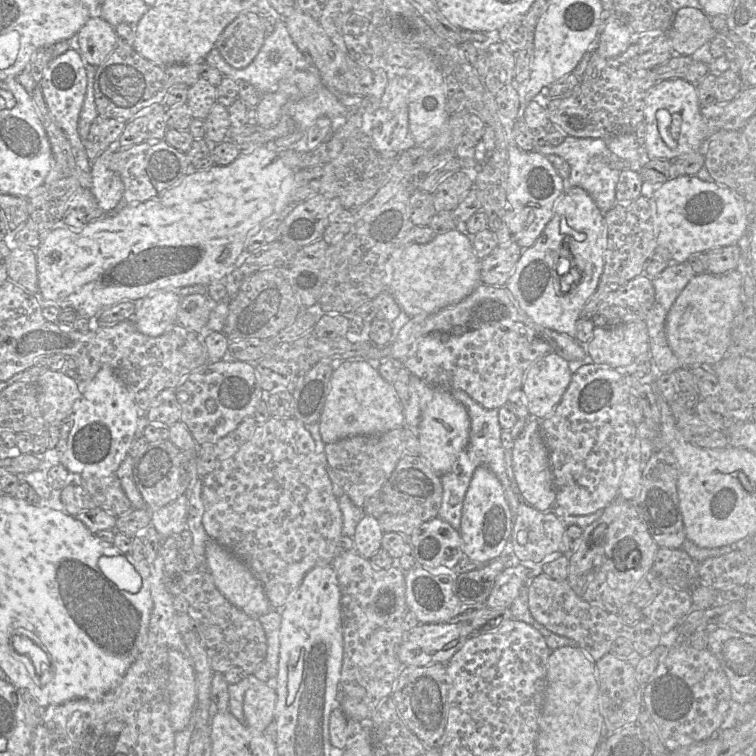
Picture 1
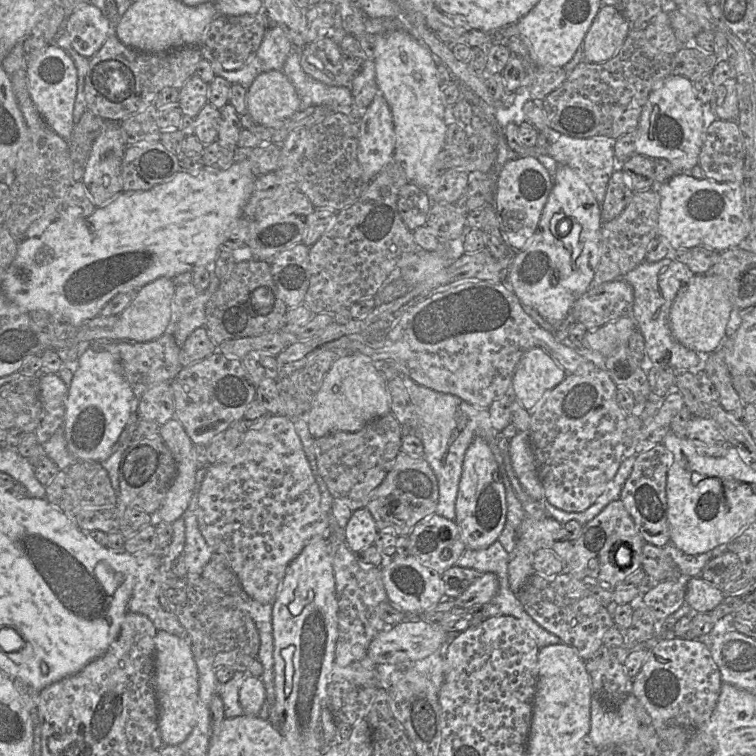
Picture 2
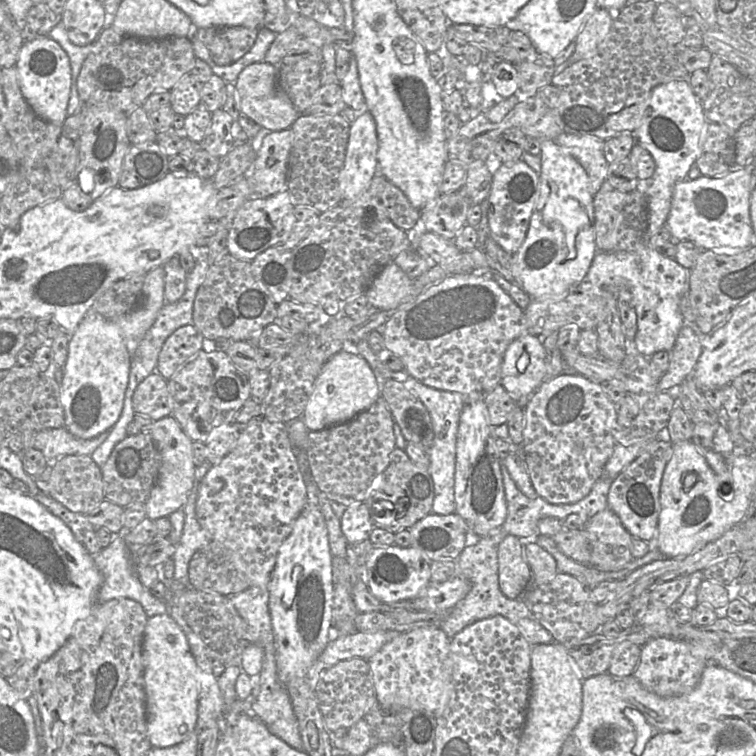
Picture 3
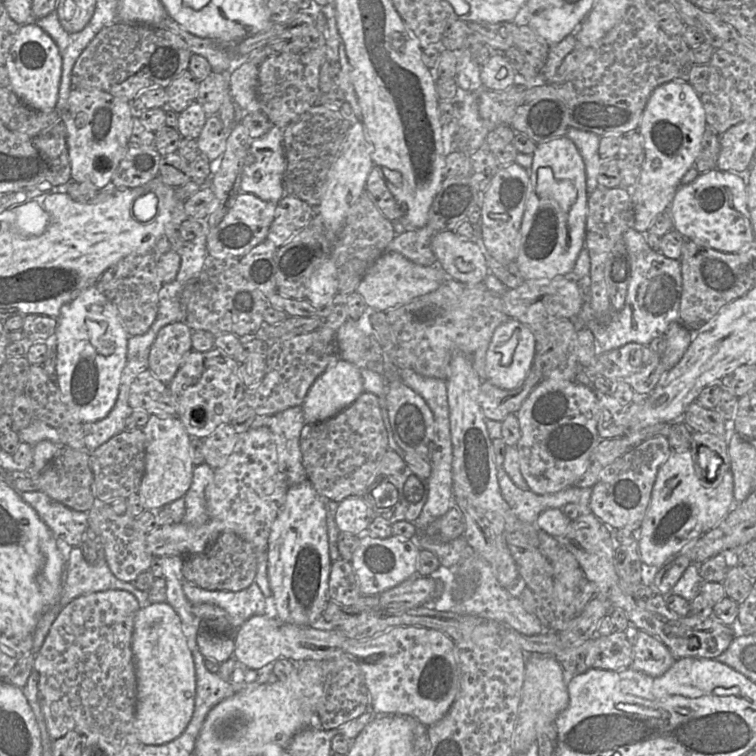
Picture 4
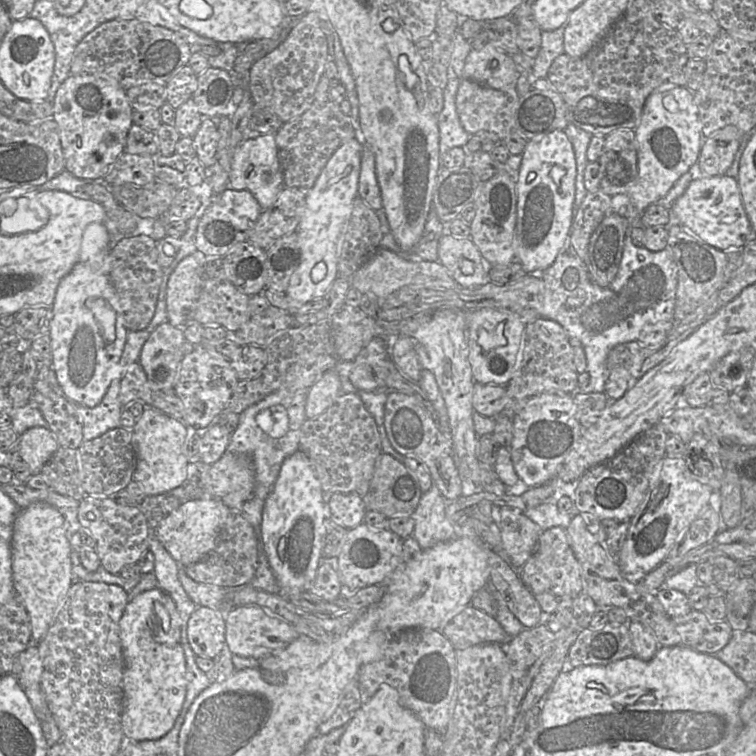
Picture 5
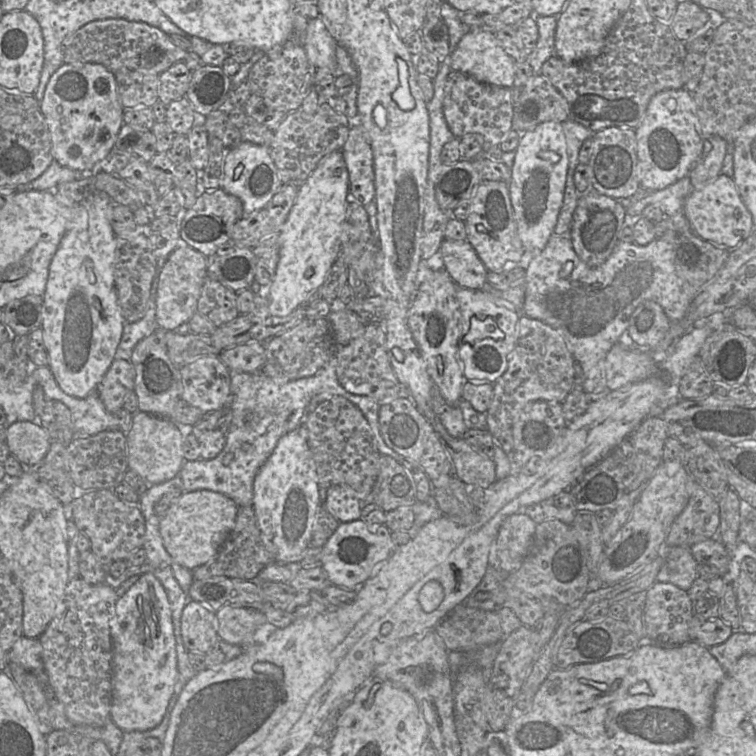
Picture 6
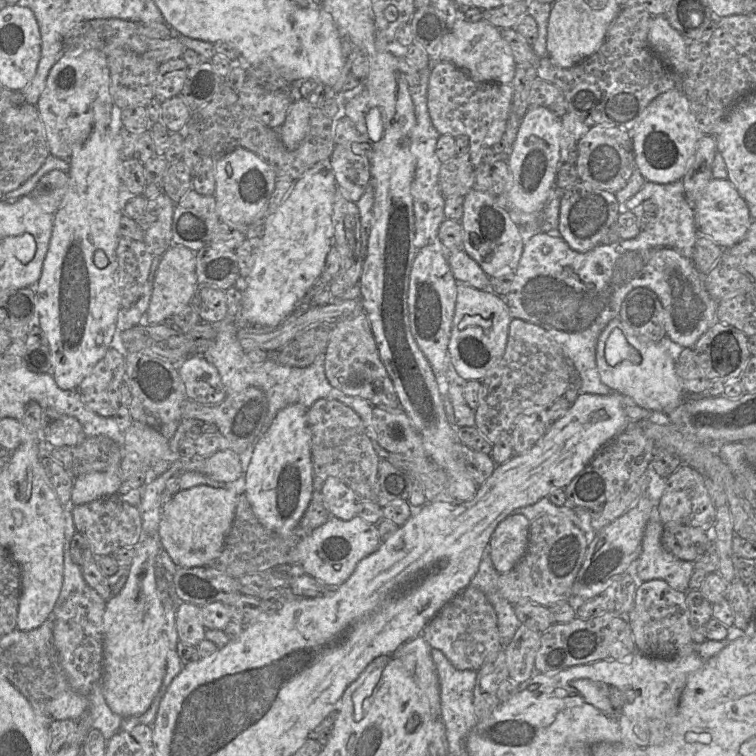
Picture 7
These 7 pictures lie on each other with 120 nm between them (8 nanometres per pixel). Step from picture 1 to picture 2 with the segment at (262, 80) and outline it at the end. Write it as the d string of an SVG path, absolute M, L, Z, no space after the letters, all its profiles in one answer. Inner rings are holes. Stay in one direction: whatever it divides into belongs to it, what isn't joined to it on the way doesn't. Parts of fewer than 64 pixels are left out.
M280 26L268 28L261 45L250 61L242 68L232 71L225 70L208 47L204 45L199 47L202 58L210 63L216 76L223 77L231 84L240 84L248 88L259 74L271 70L282 70L293 46Z

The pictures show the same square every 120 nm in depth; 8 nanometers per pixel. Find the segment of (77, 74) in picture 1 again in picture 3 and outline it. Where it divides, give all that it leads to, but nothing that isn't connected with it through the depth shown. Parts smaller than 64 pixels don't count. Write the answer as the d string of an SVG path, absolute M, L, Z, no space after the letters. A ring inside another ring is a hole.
M49 36L24 42L15 68L21 93L33 112L47 122L62 126L67 117L72 79L70 60L63 48Z

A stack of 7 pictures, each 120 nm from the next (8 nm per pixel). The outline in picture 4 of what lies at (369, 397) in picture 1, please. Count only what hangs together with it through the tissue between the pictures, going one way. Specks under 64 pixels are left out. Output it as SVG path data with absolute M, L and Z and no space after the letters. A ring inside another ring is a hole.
M339 358L311 386L302 406L306 424L334 417L362 393L360 368Z

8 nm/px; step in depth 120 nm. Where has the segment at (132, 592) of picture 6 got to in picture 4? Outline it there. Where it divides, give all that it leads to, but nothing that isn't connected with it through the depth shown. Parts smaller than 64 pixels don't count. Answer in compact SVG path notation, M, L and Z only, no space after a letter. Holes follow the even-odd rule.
M167 603L140 608L131 649L137 682L135 728L142 745L159 746L179 737L189 724L195 707L196 677L192 653L179 616Z

